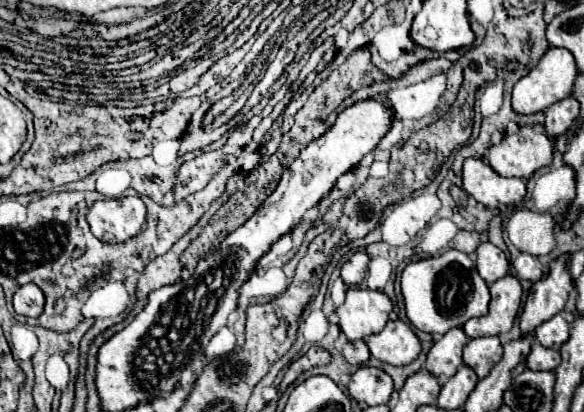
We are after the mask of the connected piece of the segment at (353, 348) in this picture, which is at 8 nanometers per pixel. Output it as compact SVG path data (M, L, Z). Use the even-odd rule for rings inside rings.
M356 340L356 342L346 342L344 344L344 352L342 352L344 360L352 366L364 366L370 358L370 350L366 346L364 340Z

